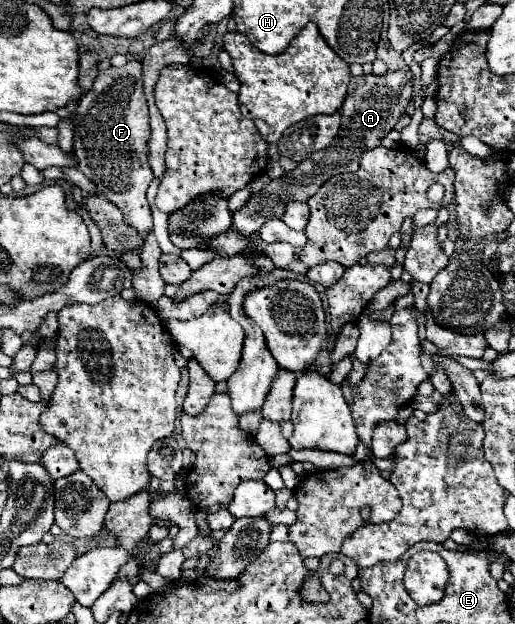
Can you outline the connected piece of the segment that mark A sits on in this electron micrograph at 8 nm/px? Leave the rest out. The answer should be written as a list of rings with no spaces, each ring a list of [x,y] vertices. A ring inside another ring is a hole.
[[[409,67],[385,75],[351,77],[347,99],[341,107],[341,115],[347,115],[347,119],[341,119],[339,137],[333,139],[333,143],[327,149],[299,163],[297,169],[289,171],[283,179],[273,179],[269,185],[261,189],[259,195],[251,195],[247,205],[233,215],[235,229],[249,237],[257,233],[257,227],[263,225],[265,219],[281,217],[281,211],[285,211],[285,201],[307,201],[313,193],[317,193],[325,179],[331,179],[333,175],[353,173],[359,167],[359,157],[365,151],[379,147],[381,139],[397,125],[399,117],[405,113],[413,97],[413,85],[415,81]]]

